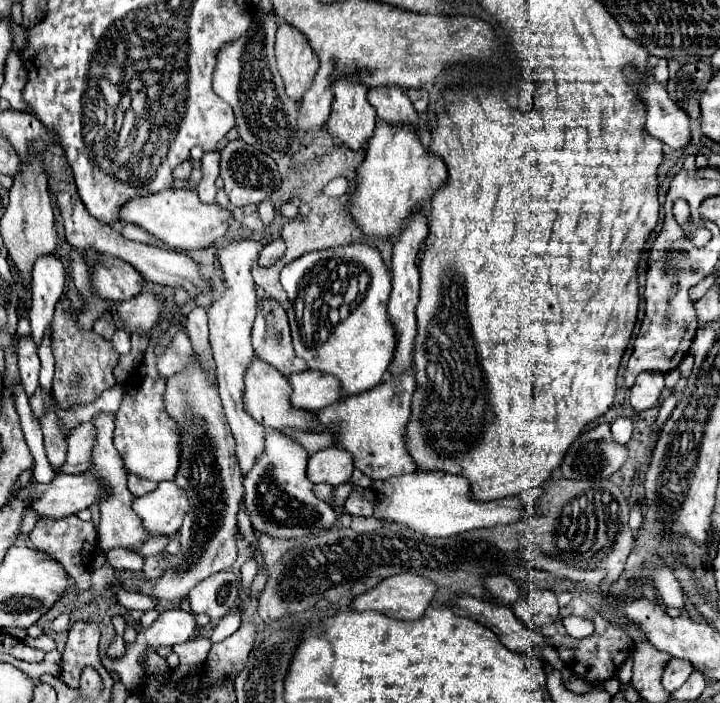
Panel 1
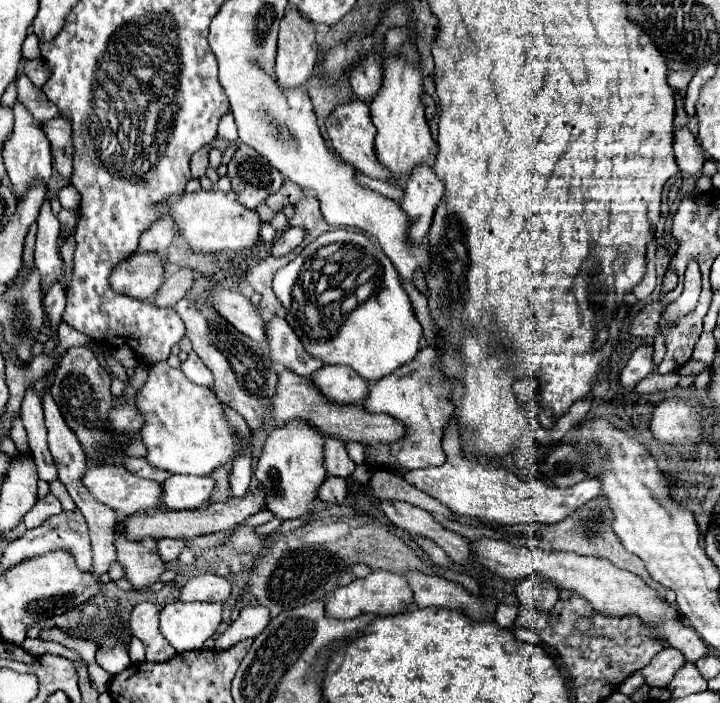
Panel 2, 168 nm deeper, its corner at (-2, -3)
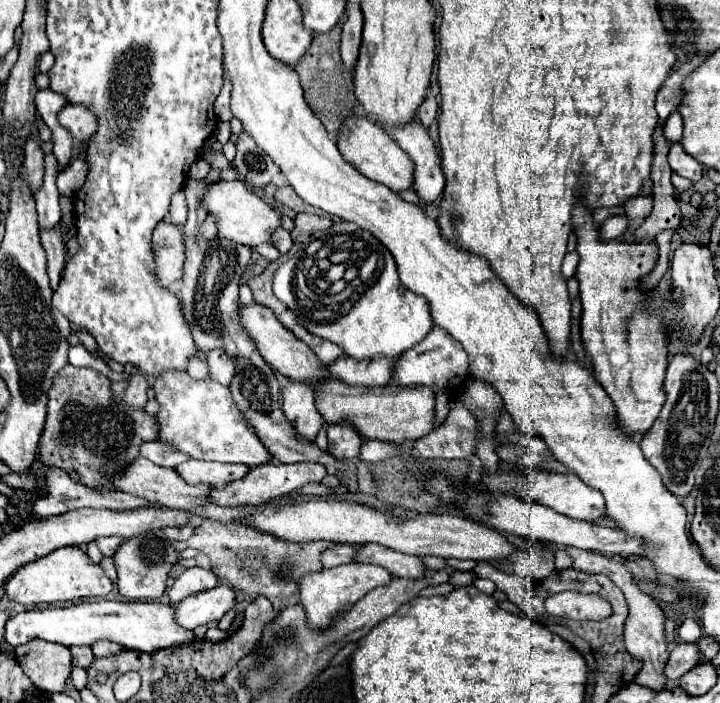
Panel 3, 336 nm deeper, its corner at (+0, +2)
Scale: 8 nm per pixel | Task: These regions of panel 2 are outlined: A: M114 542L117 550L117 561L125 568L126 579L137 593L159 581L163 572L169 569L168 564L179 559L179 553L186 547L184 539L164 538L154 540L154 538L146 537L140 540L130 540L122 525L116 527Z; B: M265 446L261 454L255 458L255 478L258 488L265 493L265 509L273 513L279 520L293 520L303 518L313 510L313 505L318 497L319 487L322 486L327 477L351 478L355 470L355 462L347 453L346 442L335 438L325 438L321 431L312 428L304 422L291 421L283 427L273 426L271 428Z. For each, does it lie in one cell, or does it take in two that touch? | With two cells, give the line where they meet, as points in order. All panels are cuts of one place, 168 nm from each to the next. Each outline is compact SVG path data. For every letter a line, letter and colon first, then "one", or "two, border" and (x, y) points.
A: two, border (158, 540), (158, 556), (167, 565)
B: two, border (326, 438), (324, 440), (321, 462), (327, 476)

